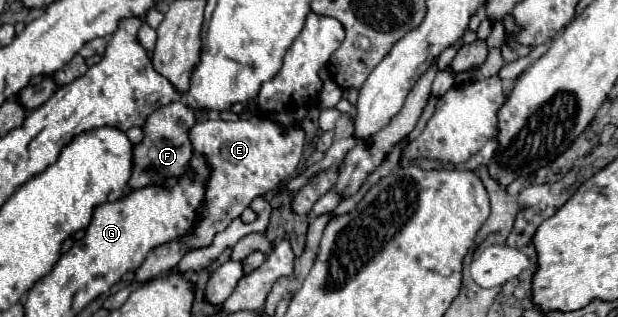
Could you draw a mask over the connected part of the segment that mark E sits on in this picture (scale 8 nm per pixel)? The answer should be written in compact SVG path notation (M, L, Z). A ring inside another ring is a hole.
M250 117L240 121L222 121L222 119L208 119L204 123L196 123L188 131L190 143L194 151L202 153L212 169L208 185L206 185L206 199L204 207L200 209L202 219L196 223L190 235L184 239L164 243L150 251L146 261L136 271L134 281L146 283L150 279L162 277L172 273L182 259L182 255L196 247L206 247L212 243L212 237L228 227L228 223L252 203L252 199L266 195L268 191L276 189L284 179L292 177L298 167L298 161L302 157L302 143L304 143L304 131L298 127L292 127L288 133L280 131L278 123L272 123L264 117Z

